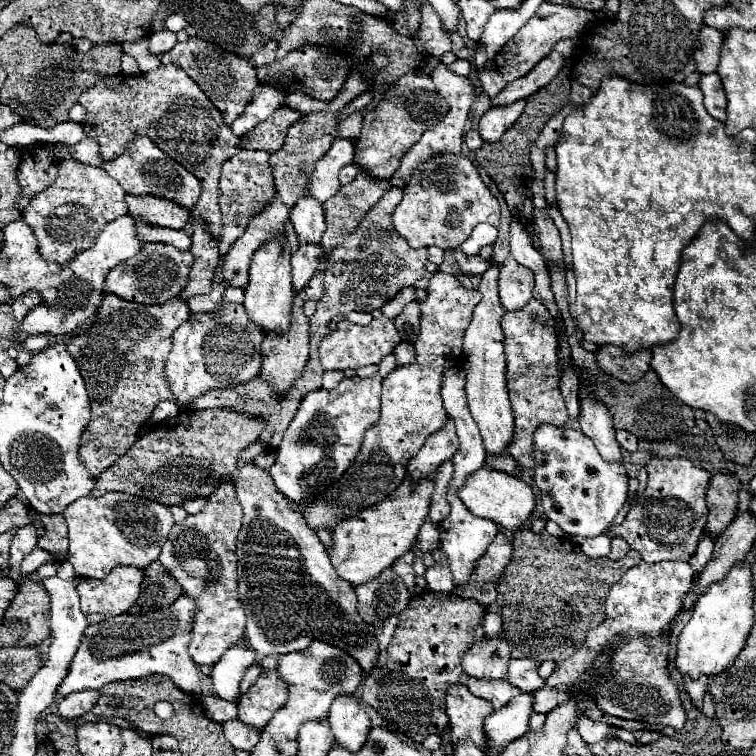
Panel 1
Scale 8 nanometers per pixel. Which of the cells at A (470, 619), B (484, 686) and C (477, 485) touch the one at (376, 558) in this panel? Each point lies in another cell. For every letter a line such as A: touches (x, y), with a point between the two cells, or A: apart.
A: apart
B: apart
C: apart

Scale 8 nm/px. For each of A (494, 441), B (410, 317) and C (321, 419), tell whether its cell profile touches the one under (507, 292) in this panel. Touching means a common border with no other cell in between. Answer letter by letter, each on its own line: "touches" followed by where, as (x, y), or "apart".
A: touches (497, 291)
B: apart
C: apart

